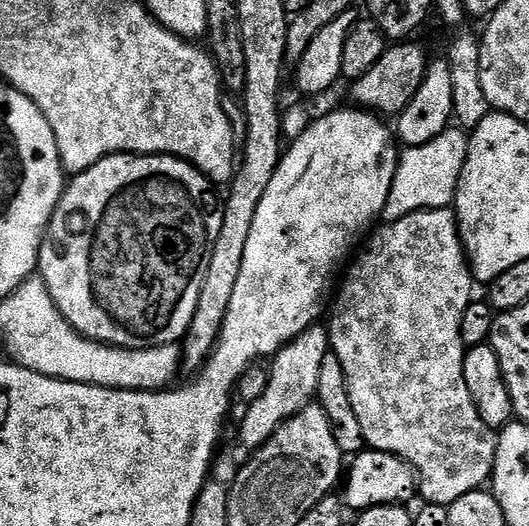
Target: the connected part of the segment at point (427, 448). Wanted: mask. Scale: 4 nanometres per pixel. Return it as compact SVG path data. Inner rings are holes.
M430 208L427 212L414 212L400 220L384 223L382 226L384 228L376 227L370 233L371 241L364 246L363 253L361 248L358 255L350 261L346 269L347 277L345 272L342 277L343 285L341 285L342 280L338 285L339 297L335 300L335 309L331 312L331 324L329 323L329 348L337 354L341 370L345 370L349 402L353 402L357 422L361 422L364 445L376 452L388 452L400 456L415 471L418 495L424 496L422 499L428 504L450 506L453 502L457 502L457 498L461 498L461 494L478 492L490 481L497 450L496 429L490 428L481 418L481 414L477 414L477 406L473 406L473 398L469 398L469 386L465 386L463 369L465 345L461 338L461 318L467 307L473 303L471 291L477 288L477 284L472 277L467 263L467 252L463 249L459 237L459 222L451 208Z

